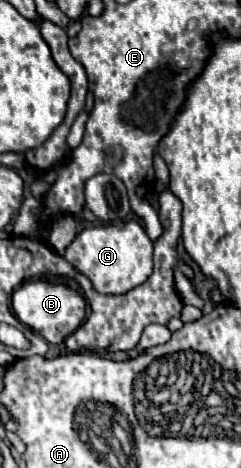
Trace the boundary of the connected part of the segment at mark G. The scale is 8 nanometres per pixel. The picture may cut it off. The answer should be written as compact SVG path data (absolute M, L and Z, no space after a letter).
M129 221L123 227L85 227L69 245L65 259L93 283L93 289L97 293L123 295L141 285L151 275L153 241L147 237L145 229L137 221Z

